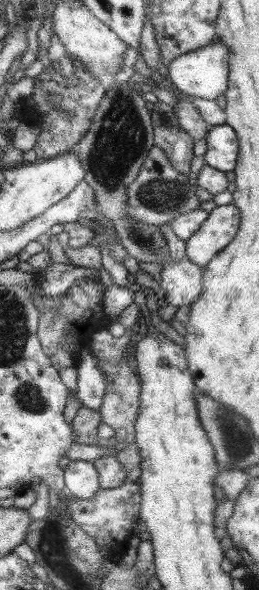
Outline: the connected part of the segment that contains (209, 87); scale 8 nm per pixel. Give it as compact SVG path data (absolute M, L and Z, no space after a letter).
M217 42L182 54L171 61L167 68L171 84L186 95L205 100L219 98L229 88L229 54L226 52L225 44Z

